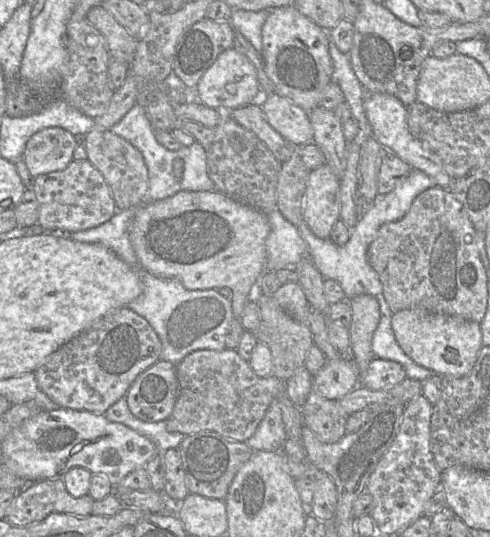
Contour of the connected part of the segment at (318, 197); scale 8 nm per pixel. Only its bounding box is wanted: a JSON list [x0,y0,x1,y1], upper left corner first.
[303,163,340,239]

